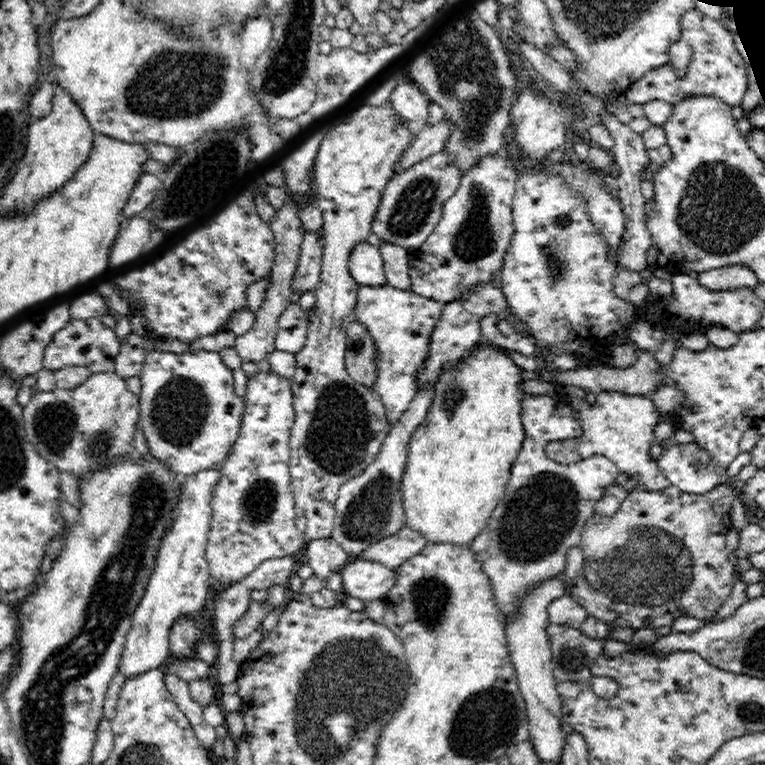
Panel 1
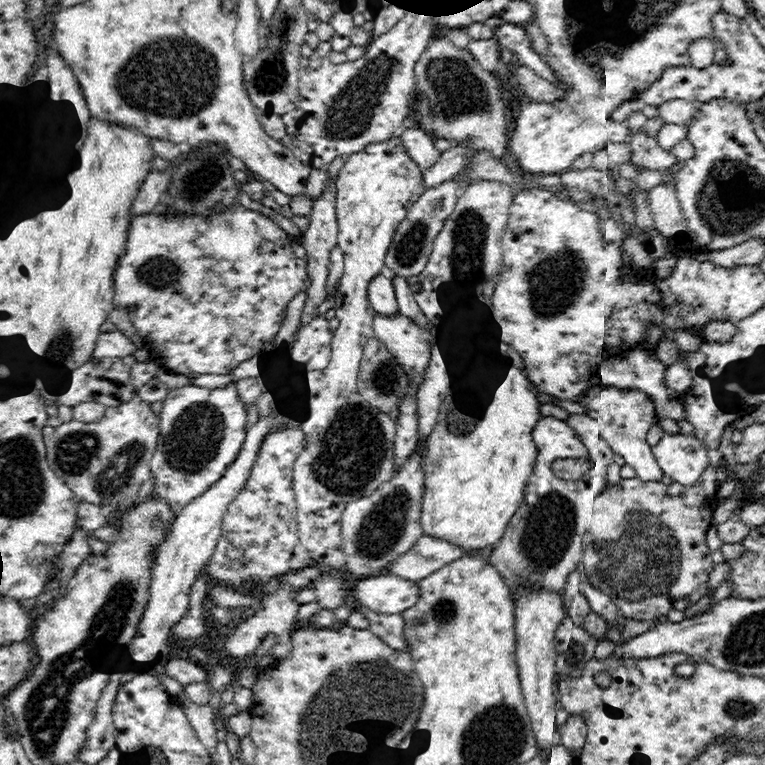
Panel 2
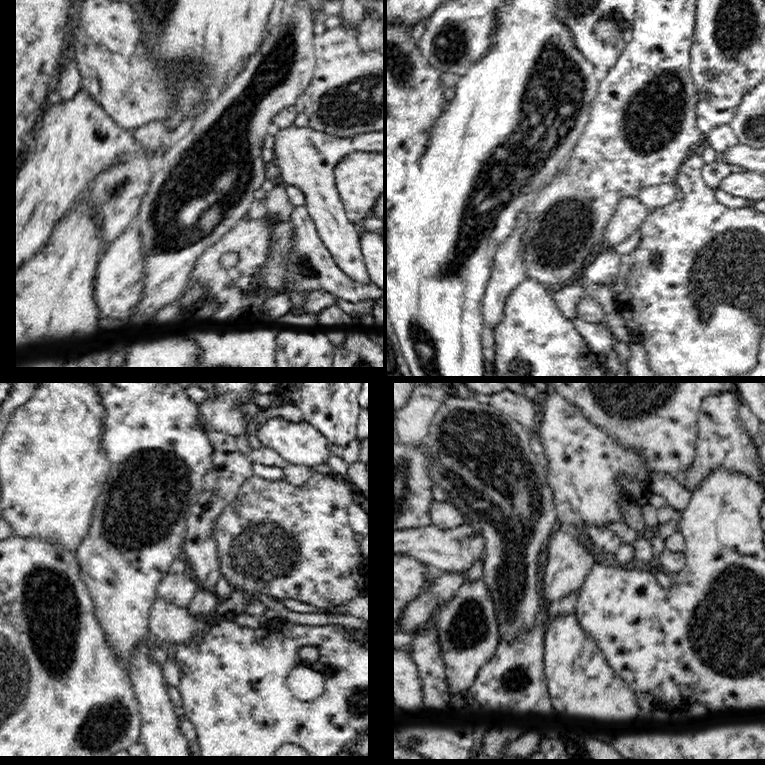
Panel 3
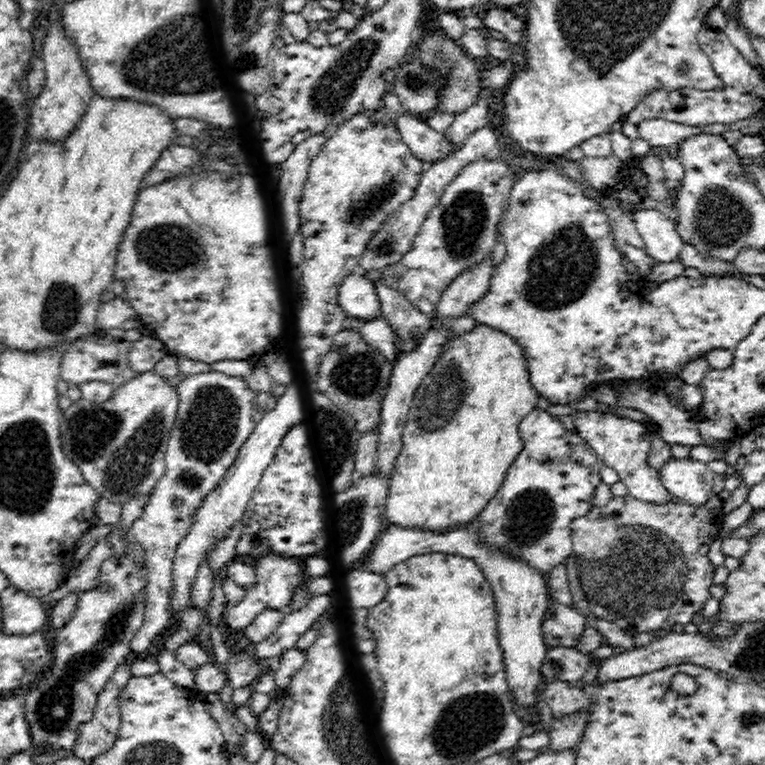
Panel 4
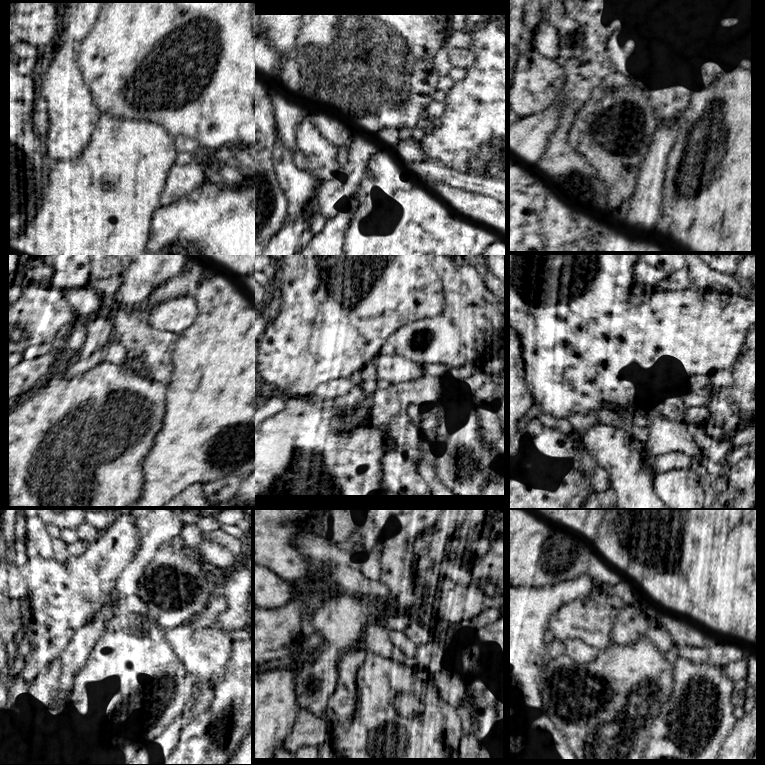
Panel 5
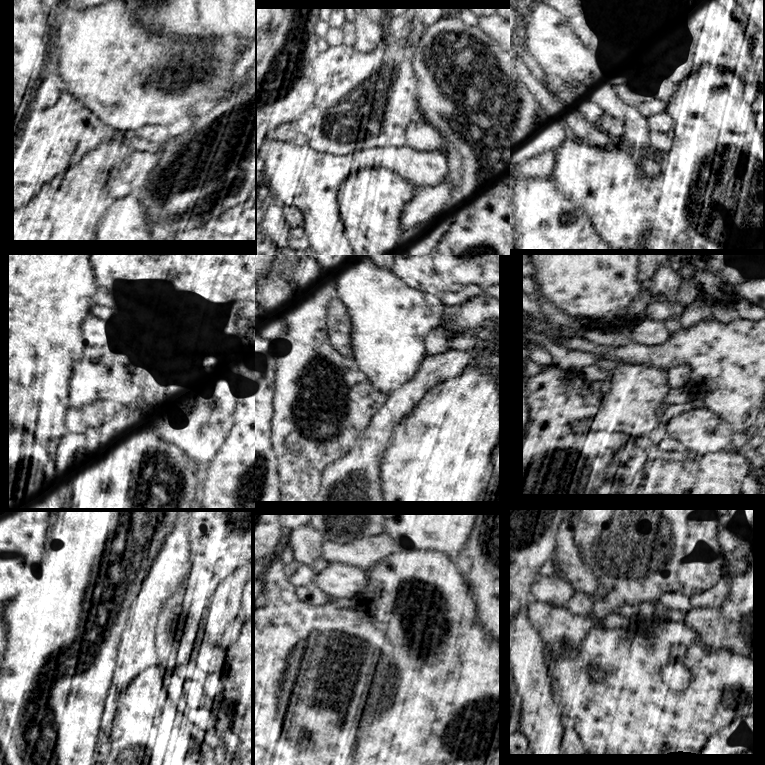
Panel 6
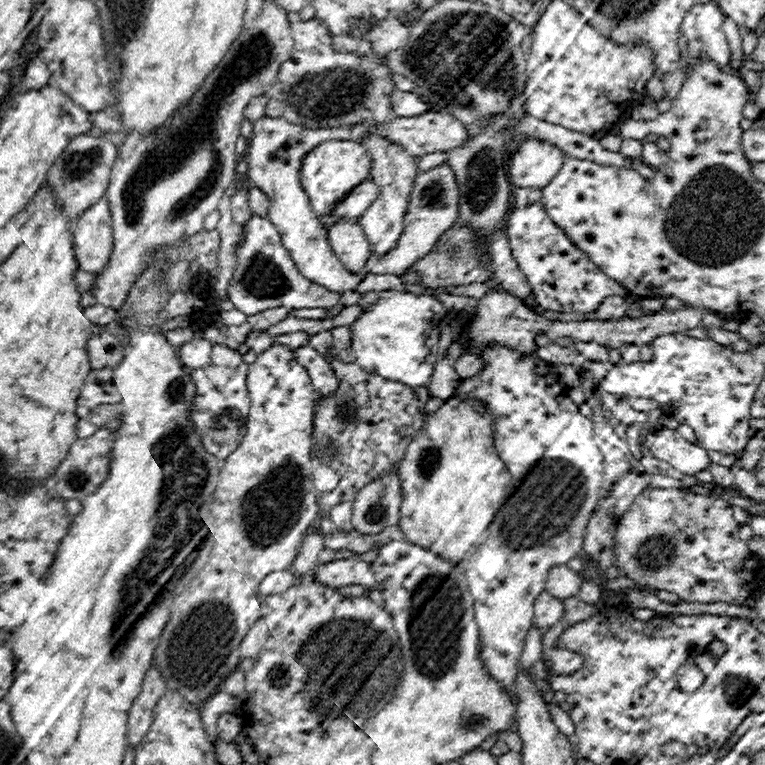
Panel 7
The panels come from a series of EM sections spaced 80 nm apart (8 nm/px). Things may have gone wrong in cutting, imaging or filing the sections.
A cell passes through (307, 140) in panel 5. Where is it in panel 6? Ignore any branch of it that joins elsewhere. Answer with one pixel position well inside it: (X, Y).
(622, 721)

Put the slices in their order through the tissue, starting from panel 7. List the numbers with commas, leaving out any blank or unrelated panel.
7, 3, 6, 1, 2, 4, 5

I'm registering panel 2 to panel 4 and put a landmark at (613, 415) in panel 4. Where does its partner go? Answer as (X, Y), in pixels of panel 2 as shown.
(617, 394)

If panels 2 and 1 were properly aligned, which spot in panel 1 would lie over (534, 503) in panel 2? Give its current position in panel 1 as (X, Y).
(523, 486)

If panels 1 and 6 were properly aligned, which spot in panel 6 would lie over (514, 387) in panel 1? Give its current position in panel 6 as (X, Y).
(531, 374)

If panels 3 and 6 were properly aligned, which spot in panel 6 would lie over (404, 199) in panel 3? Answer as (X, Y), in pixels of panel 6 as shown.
(18, 594)

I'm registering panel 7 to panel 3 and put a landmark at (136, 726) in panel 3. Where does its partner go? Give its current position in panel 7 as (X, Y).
(510, 716)

